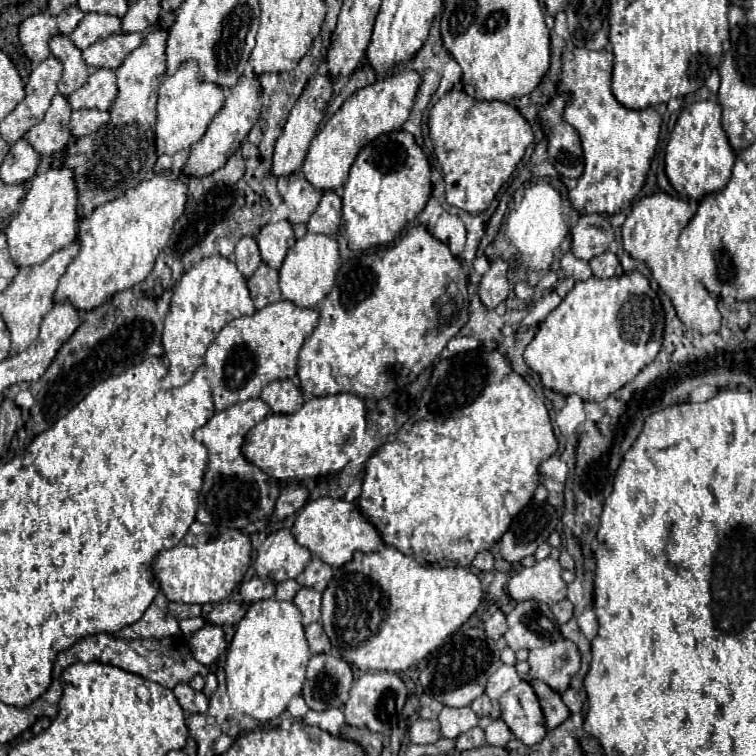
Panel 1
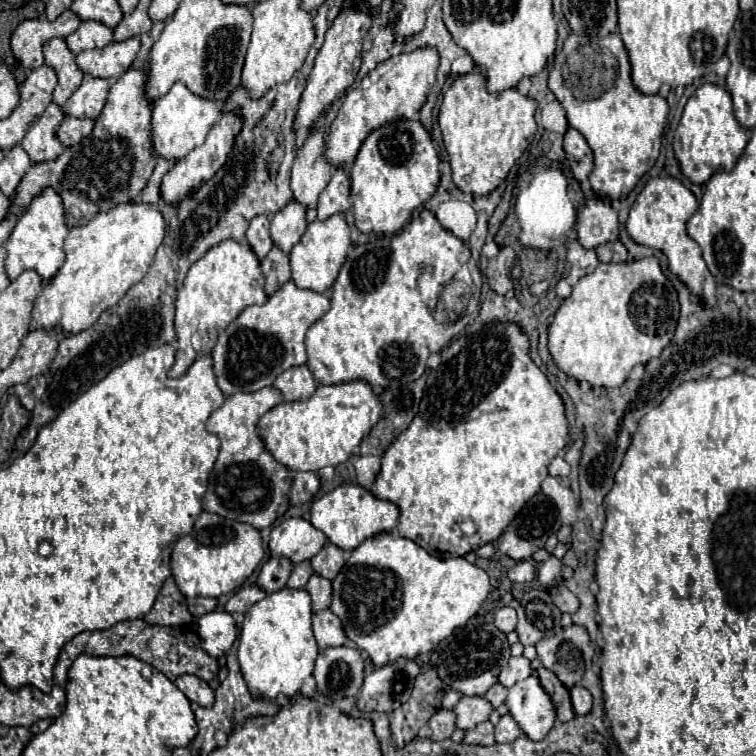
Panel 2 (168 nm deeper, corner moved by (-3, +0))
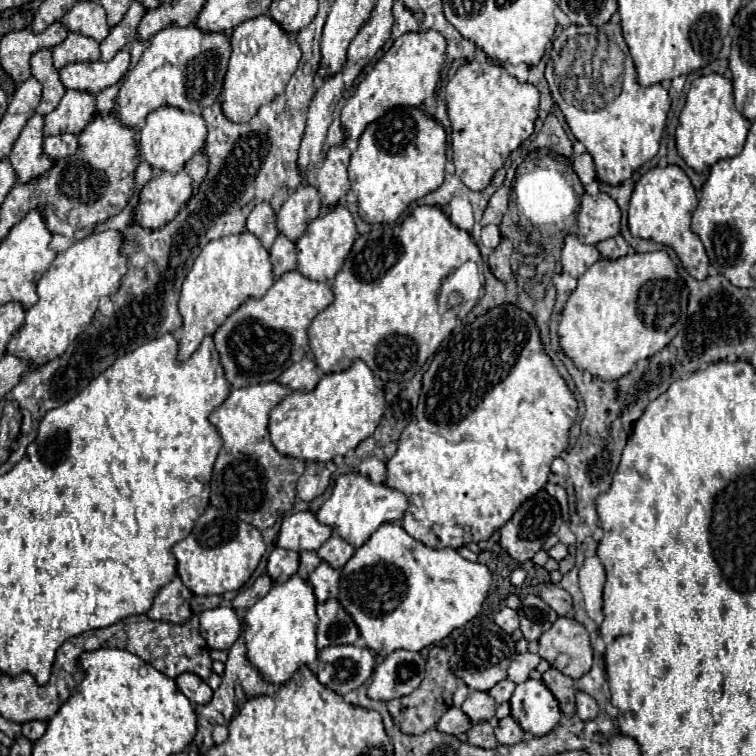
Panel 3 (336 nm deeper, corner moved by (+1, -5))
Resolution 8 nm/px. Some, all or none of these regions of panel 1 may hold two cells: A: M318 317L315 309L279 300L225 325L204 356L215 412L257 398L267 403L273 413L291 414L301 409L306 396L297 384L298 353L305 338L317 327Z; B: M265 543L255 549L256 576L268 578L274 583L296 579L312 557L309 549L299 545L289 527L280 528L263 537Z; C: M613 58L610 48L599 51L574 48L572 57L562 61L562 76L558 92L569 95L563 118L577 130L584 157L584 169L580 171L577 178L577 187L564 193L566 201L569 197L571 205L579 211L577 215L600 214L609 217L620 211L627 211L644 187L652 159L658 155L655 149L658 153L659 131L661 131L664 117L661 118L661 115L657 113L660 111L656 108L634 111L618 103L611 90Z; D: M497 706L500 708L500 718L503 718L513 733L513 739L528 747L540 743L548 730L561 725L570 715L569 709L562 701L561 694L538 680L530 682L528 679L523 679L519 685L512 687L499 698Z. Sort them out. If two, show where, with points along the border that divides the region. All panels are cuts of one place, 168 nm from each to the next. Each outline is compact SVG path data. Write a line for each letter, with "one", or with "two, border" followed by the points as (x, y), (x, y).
A: two, border (296, 382), (289, 378), (271, 380), (260, 391), (260, 397)
B: one
C: one
D: two, border (530, 682), (532, 691), (538, 699), (545, 726), (548, 729)

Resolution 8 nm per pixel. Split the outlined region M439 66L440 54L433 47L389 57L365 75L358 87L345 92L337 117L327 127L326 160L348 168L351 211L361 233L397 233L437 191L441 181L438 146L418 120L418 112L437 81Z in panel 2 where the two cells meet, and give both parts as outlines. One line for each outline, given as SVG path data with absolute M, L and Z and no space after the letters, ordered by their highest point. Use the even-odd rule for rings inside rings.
M433 47L399 53L378 63L364 76L358 87L349 88L343 95L343 103L337 117L327 127L326 160L333 166L345 165L349 169L370 132L399 119L418 117L418 112L426 104L429 93L437 81L439 66L440 54Z
M418 117L413 119L399 119L393 121L392 123L387 123L387 125L382 125L382 127L378 127L378 129L374 129L374 131L370 132L368 137L366 137L365 141L362 143L360 150L358 150L358 154L356 154L356 159L354 160L351 168L348 169L350 182L351 182L351 211L354 214L354 220L357 229L364 234L384 234L384 235L393 235L398 231L403 229L403 226L411 220L412 216L420 207L428 202L434 195L434 192L437 191L439 183L441 181L441 173L439 169L439 152L438 146L435 143L432 143L432 137L430 136L430 132L424 129L424 124L418 120Z

